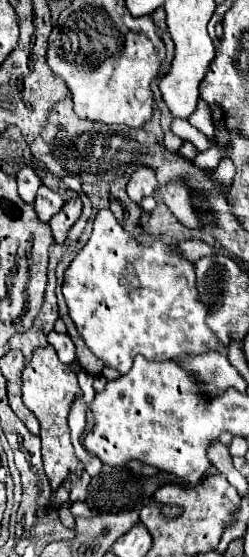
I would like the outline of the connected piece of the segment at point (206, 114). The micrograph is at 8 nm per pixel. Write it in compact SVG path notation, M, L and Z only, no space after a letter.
M200 99L200 105L196 105L196 113L192 113L190 123L192 123L196 129L200 129L204 135L214 137L214 117L212 117L210 105L208 105L206 101Z

